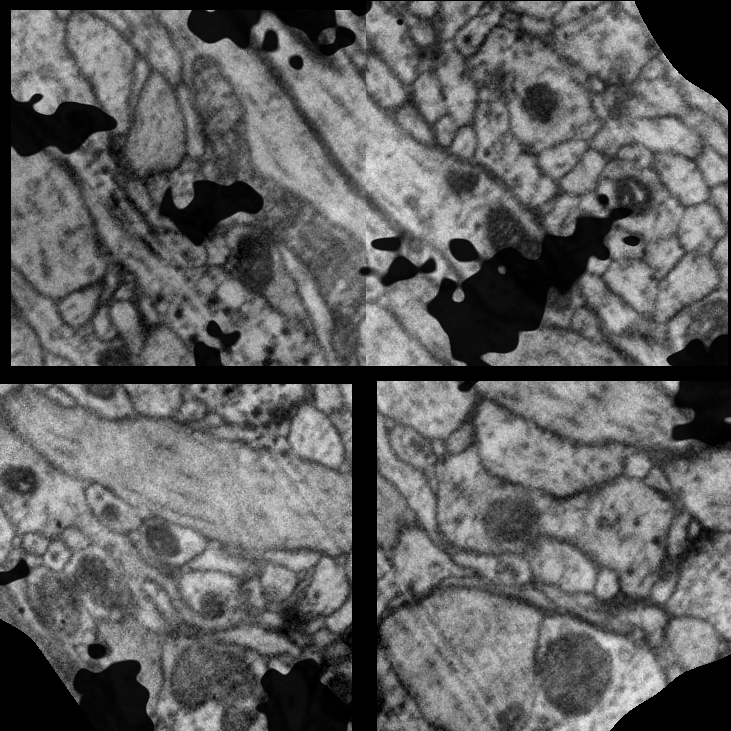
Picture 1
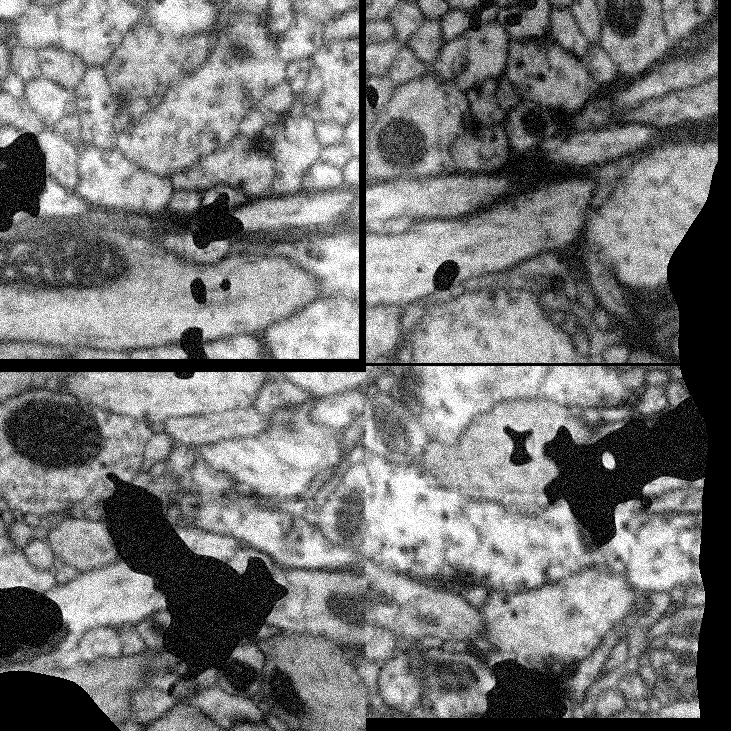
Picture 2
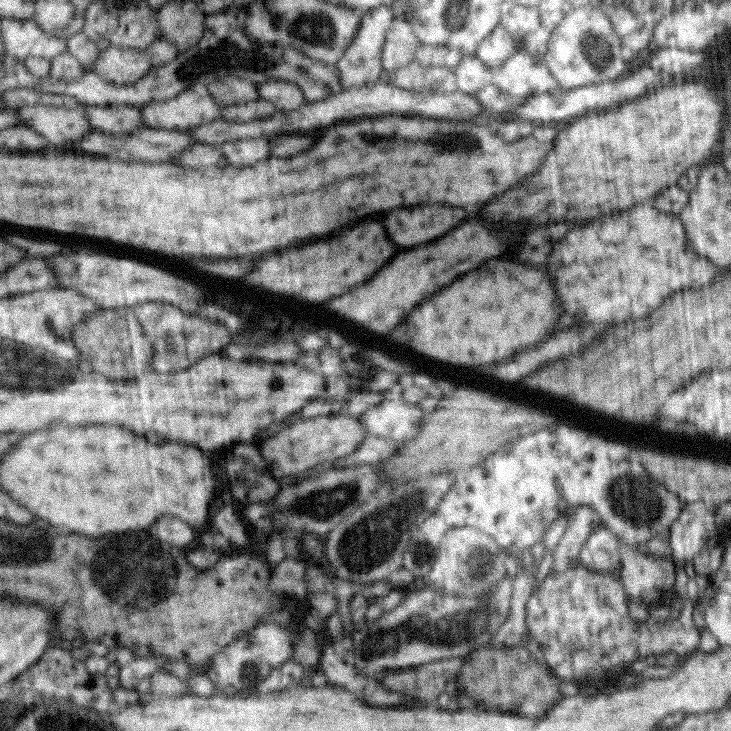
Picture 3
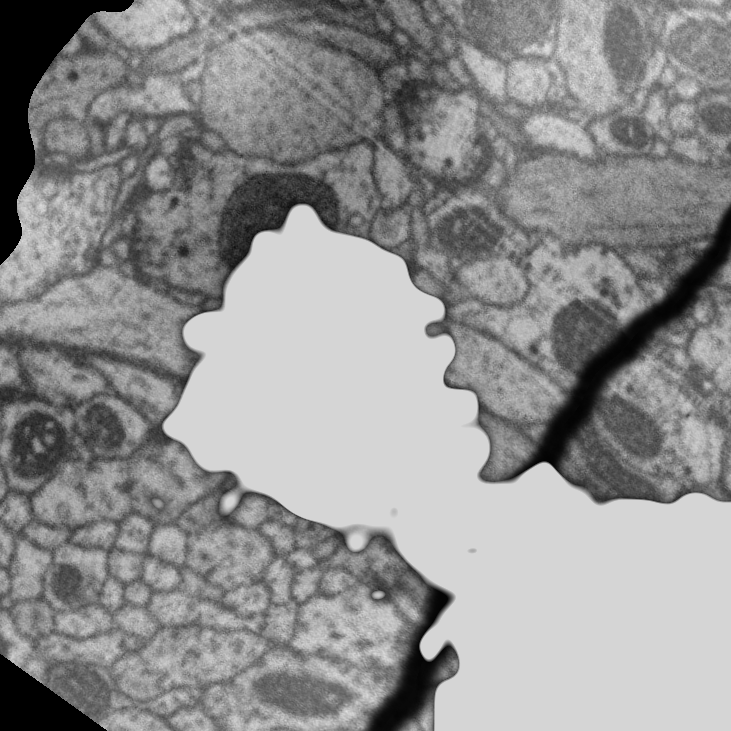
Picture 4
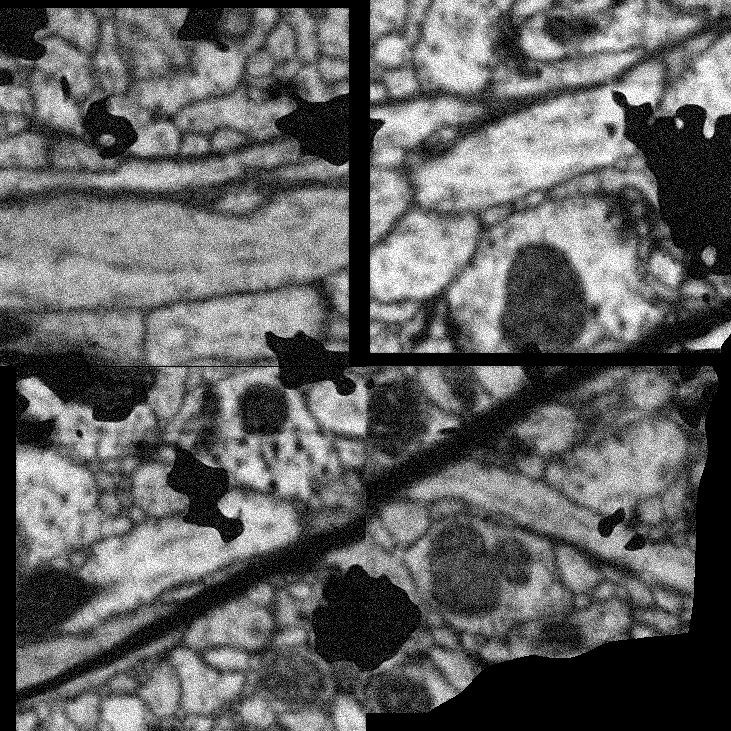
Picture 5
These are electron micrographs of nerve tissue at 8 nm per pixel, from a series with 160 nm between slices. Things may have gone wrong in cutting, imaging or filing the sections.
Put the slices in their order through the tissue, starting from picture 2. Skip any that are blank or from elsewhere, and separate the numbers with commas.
2, 5, 4, 1, 3

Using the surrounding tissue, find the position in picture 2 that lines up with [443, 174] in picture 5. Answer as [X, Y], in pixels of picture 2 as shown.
[396, 254]

